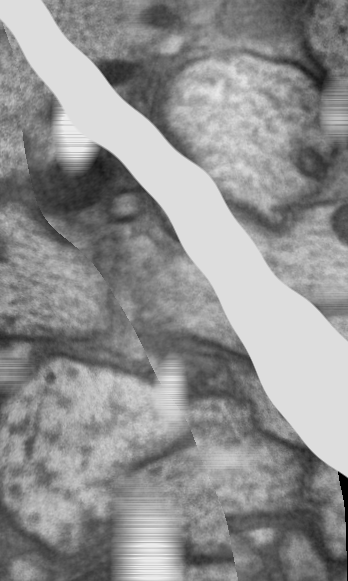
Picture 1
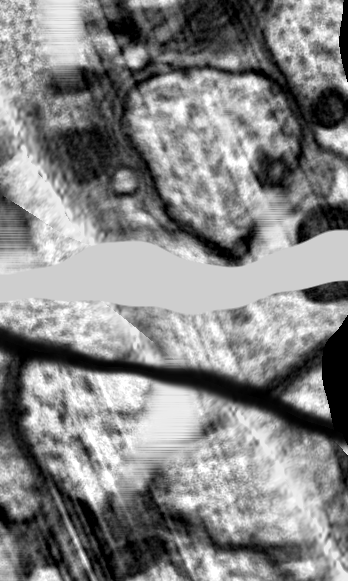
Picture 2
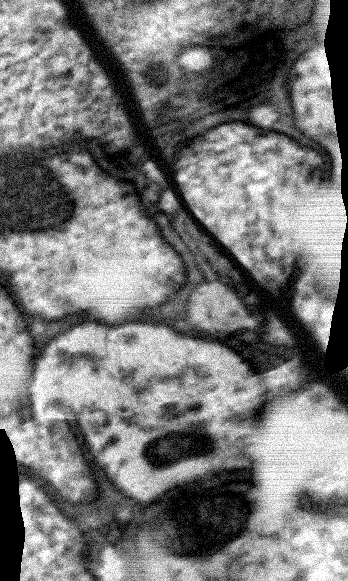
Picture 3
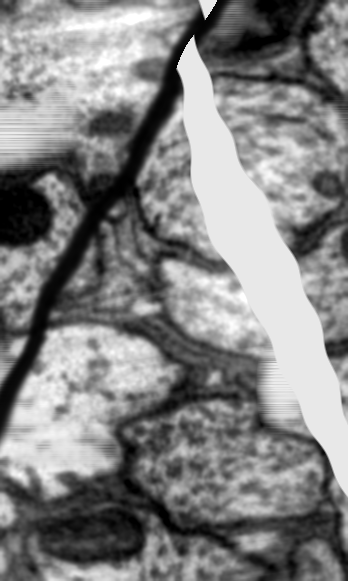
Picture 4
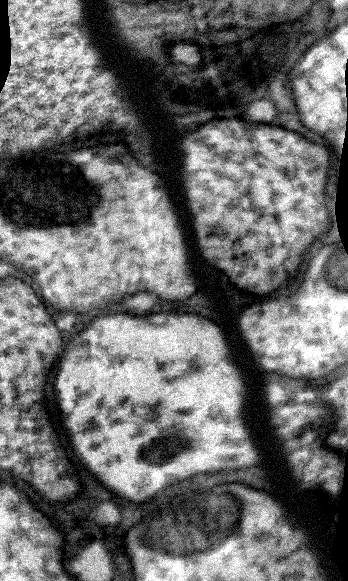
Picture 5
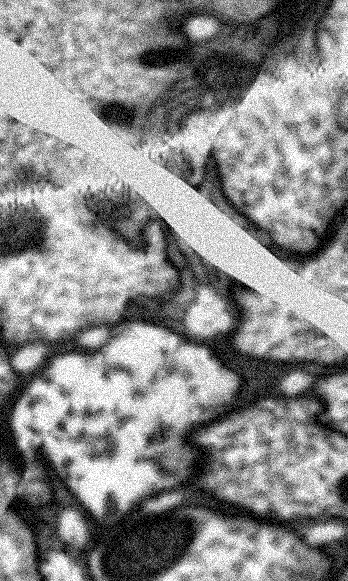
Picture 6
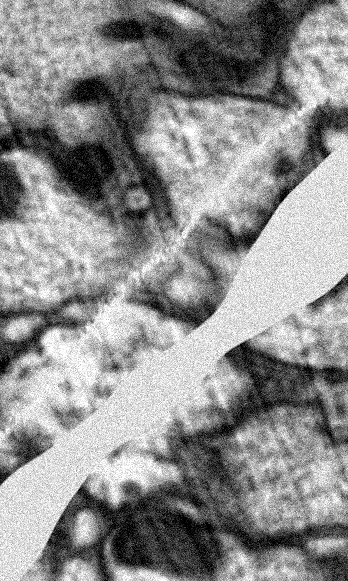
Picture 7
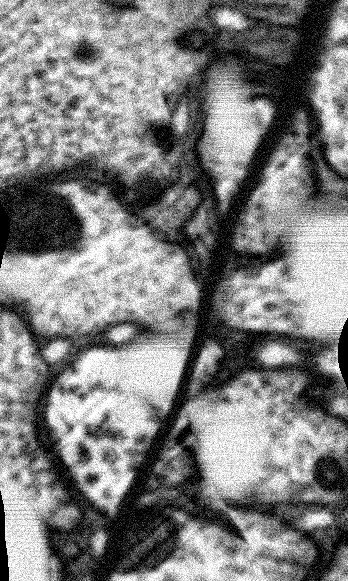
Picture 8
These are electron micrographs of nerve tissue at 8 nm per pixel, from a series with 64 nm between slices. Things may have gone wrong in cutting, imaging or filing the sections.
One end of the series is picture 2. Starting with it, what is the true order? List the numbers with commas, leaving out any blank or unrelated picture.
2, 1, 4, 7, 6, 8, 5, 3

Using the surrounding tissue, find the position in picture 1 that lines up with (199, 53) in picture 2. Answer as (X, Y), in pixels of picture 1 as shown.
(235, 37)

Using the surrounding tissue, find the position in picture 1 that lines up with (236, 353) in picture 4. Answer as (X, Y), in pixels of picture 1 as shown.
(238, 353)

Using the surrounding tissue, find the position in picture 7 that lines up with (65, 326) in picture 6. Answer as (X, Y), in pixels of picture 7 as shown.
(54, 298)

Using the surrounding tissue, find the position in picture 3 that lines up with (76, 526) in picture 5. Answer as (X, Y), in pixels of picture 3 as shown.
(85, 524)

